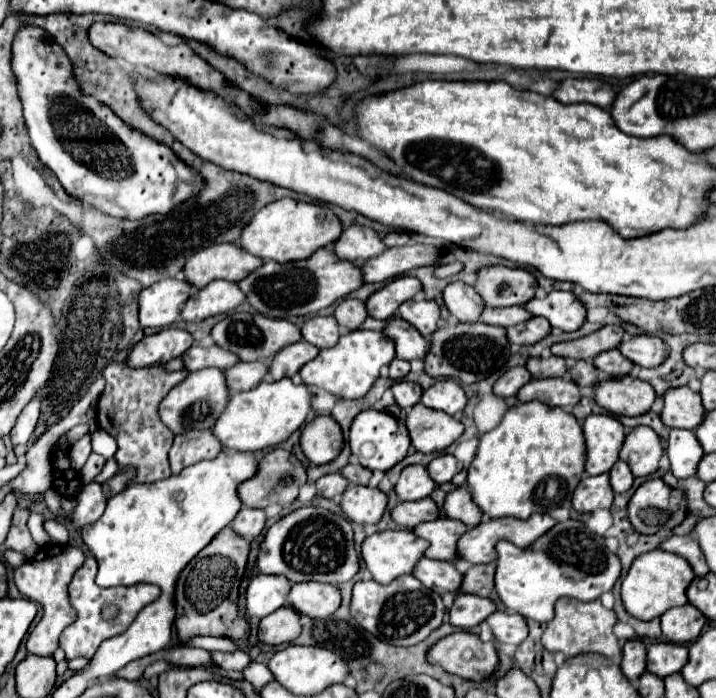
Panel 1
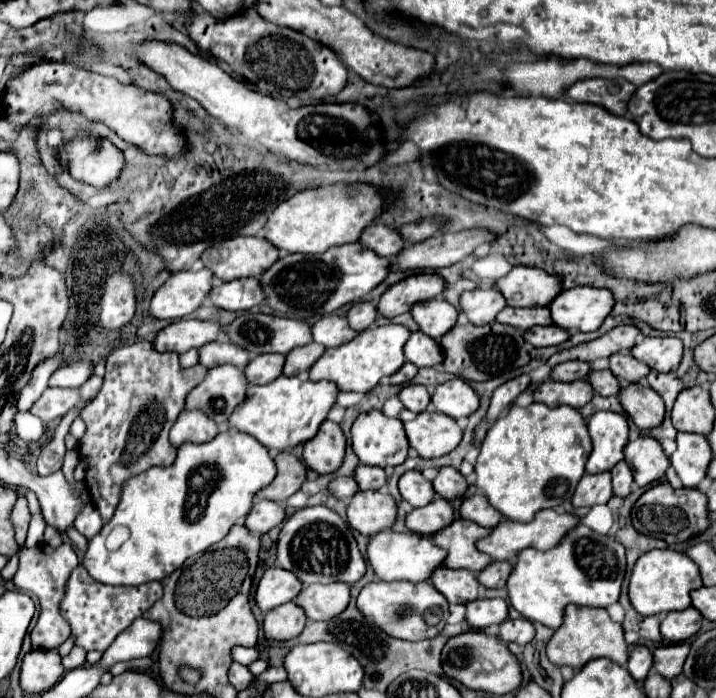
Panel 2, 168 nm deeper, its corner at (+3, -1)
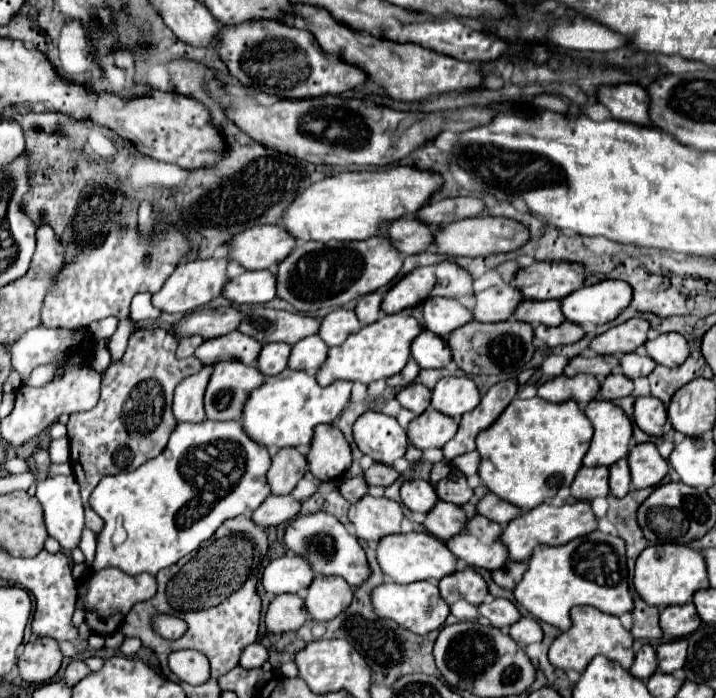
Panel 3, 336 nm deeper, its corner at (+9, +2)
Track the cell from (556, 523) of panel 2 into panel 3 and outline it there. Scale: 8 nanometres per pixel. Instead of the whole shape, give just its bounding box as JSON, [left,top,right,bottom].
[502,502,598,562]

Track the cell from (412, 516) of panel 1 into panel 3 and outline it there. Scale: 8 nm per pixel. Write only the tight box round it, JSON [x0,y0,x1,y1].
[424,500,468,542]

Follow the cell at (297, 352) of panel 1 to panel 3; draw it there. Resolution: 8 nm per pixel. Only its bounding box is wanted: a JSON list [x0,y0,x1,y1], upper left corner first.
[288,334,330,374]

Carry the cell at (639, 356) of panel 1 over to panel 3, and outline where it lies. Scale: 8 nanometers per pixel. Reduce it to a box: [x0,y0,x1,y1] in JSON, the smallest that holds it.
[644,332,690,368]

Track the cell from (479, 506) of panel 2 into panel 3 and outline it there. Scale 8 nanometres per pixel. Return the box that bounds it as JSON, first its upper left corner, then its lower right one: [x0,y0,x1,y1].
[478,492,522,524]

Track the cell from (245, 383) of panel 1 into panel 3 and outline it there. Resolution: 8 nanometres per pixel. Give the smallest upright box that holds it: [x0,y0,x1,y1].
[258,342,290,376]

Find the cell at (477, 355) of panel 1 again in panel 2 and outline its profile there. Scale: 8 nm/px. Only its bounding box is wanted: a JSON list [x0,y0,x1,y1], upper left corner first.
[440,323,530,381]

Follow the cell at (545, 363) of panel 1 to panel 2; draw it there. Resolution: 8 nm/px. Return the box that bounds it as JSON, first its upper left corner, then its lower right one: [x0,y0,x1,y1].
[550,361,590,381]

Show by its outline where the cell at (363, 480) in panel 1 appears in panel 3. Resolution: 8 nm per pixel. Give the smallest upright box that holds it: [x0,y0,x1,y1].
[364,462,400,486]

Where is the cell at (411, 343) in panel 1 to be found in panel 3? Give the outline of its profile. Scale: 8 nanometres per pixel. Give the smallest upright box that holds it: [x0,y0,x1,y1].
[412,330,452,368]

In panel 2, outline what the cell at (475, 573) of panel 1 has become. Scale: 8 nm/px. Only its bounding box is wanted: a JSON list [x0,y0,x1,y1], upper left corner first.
[478,561,512,589]

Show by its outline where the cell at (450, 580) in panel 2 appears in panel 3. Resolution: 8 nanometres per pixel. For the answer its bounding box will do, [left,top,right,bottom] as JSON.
[440,568,488,606]

